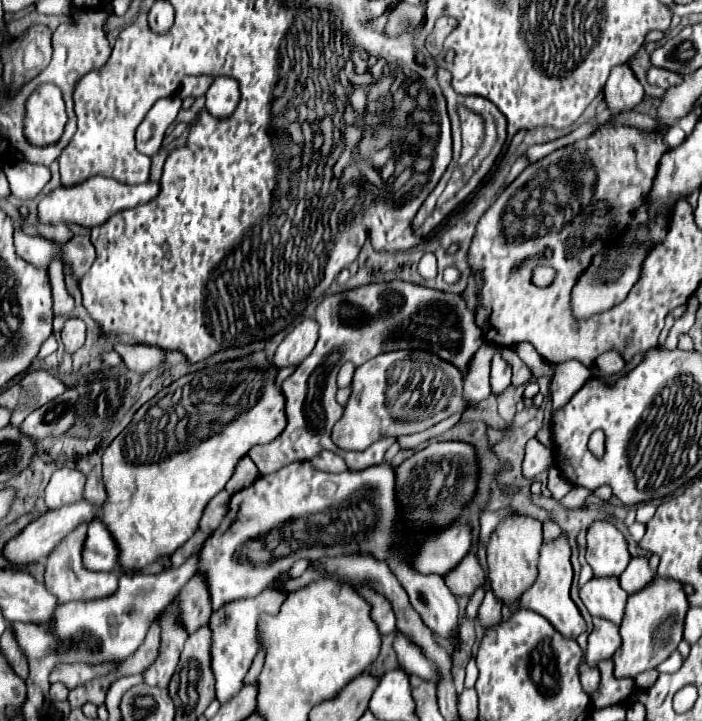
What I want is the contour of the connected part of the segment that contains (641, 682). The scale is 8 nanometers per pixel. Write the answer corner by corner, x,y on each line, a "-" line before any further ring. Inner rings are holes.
656,669
643,672
642,674
639,674
637,677
635,677
635,685
638,688
647,689
655,683
658,676
659,673

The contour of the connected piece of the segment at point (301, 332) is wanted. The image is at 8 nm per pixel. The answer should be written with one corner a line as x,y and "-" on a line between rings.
304,320
300,322
276,348
276,354
272,358
274,366
280,370
282,366
296,366
300,364
314,348
318,338
318,324
316,320

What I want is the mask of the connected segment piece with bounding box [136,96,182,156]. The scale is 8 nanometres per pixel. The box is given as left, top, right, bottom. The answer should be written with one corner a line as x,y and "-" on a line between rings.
178,96
160,98
146,114
142,124
136,130
136,144
138,150
146,156
156,156
162,148
162,138
166,128
174,122
182,100

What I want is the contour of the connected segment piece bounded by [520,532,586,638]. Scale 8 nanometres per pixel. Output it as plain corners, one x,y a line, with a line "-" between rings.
562,532
558,538
552,538
552,540
542,542
540,560
538,560
538,578
532,584
532,588
528,588
522,594
520,606
542,614
548,622
552,622
552,626
562,636
566,636
566,638
578,638
586,630
586,624
584,624
584,618
582,618
580,610
576,608
574,600
570,598
570,586
572,586
570,544
568,544
568,534

